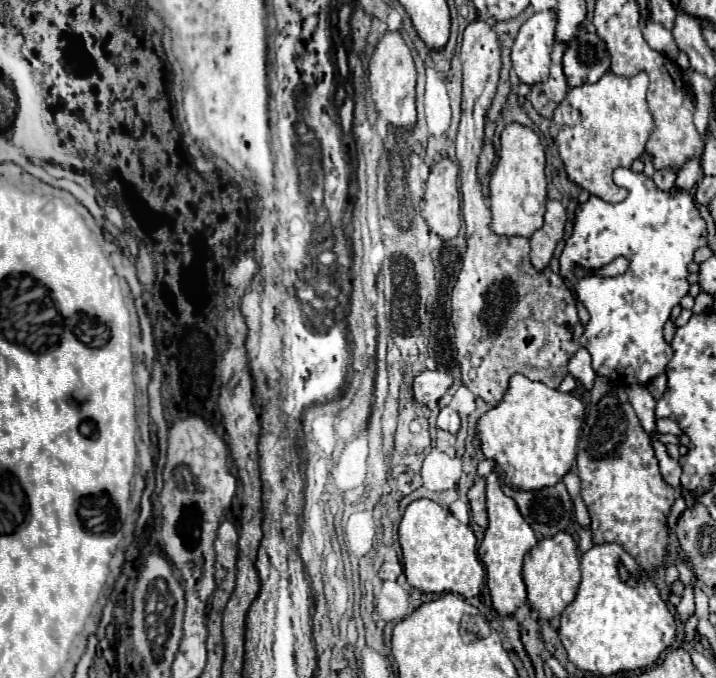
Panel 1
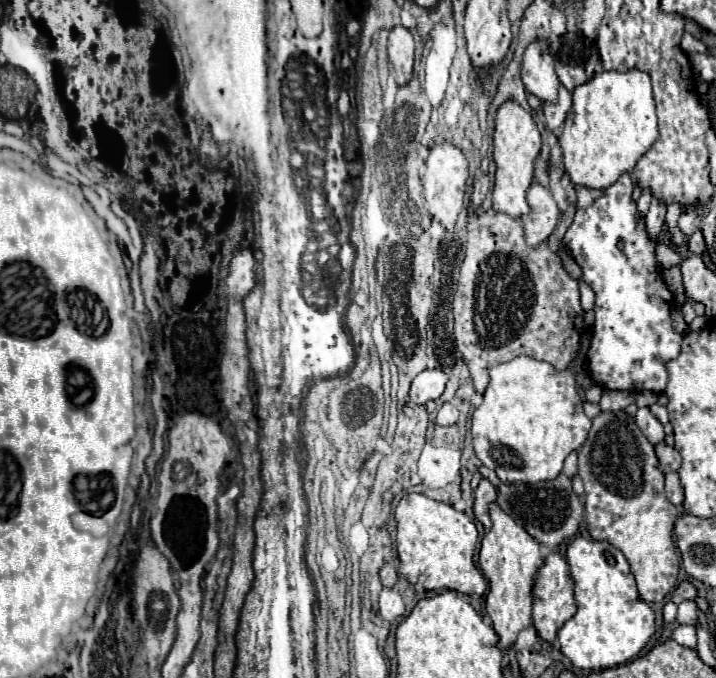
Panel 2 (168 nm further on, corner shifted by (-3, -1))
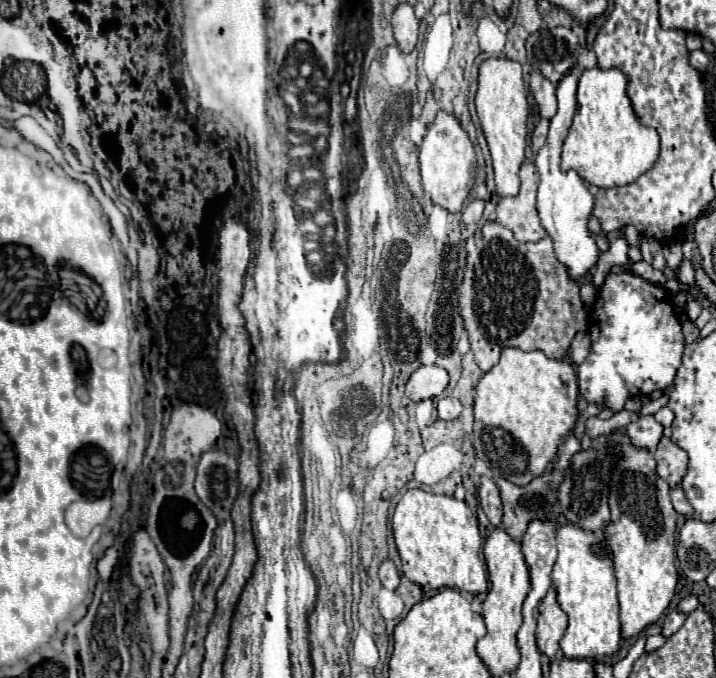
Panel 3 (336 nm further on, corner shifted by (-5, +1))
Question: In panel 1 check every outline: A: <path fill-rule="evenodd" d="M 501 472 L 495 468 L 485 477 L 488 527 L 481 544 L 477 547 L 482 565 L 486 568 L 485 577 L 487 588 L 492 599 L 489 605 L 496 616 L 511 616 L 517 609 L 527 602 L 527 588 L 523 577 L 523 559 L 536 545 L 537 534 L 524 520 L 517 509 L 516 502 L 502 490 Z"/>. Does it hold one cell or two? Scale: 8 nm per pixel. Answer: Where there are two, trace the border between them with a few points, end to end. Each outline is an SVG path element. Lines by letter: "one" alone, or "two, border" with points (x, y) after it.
A: one

